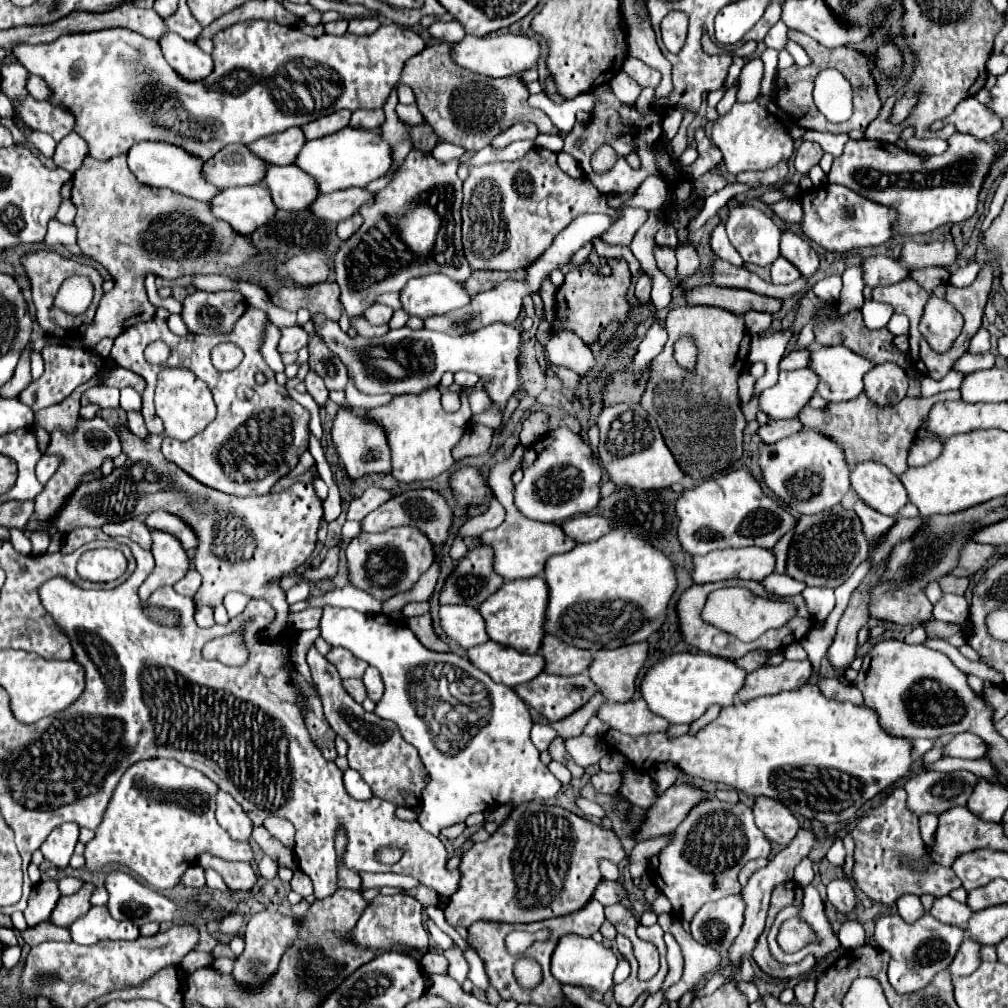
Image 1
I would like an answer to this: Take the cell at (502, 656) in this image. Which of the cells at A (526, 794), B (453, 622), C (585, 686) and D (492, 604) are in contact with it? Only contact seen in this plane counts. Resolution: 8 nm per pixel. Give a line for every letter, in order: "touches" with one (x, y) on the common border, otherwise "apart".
A: touches (487, 674)
B: touches (477, 644)
C: touches (528, 680)
D: touches (512, 648)

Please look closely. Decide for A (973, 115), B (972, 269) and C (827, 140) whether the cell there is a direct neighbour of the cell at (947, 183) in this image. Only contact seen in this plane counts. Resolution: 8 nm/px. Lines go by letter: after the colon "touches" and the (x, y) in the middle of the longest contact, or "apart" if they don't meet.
A: touches (972, 135)
B: apart
C: touches (842, 150)

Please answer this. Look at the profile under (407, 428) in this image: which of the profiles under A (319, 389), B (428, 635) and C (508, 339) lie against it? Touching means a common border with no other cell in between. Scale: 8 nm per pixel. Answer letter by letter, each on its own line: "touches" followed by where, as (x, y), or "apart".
A: apart
B: apart
C: touches (416, 394)

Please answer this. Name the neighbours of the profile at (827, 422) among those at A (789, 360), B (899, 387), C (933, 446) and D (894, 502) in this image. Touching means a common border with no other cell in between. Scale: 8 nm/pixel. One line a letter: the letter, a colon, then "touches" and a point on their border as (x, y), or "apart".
A: apart
B: touches (882, 405)
C: touches (908, 452)
D: touches (881, 464)

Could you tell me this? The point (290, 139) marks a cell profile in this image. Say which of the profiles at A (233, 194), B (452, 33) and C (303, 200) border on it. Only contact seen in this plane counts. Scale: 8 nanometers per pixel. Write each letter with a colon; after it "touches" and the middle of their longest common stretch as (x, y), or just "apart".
A: apart
B: apart
C: touches (280, 165)

